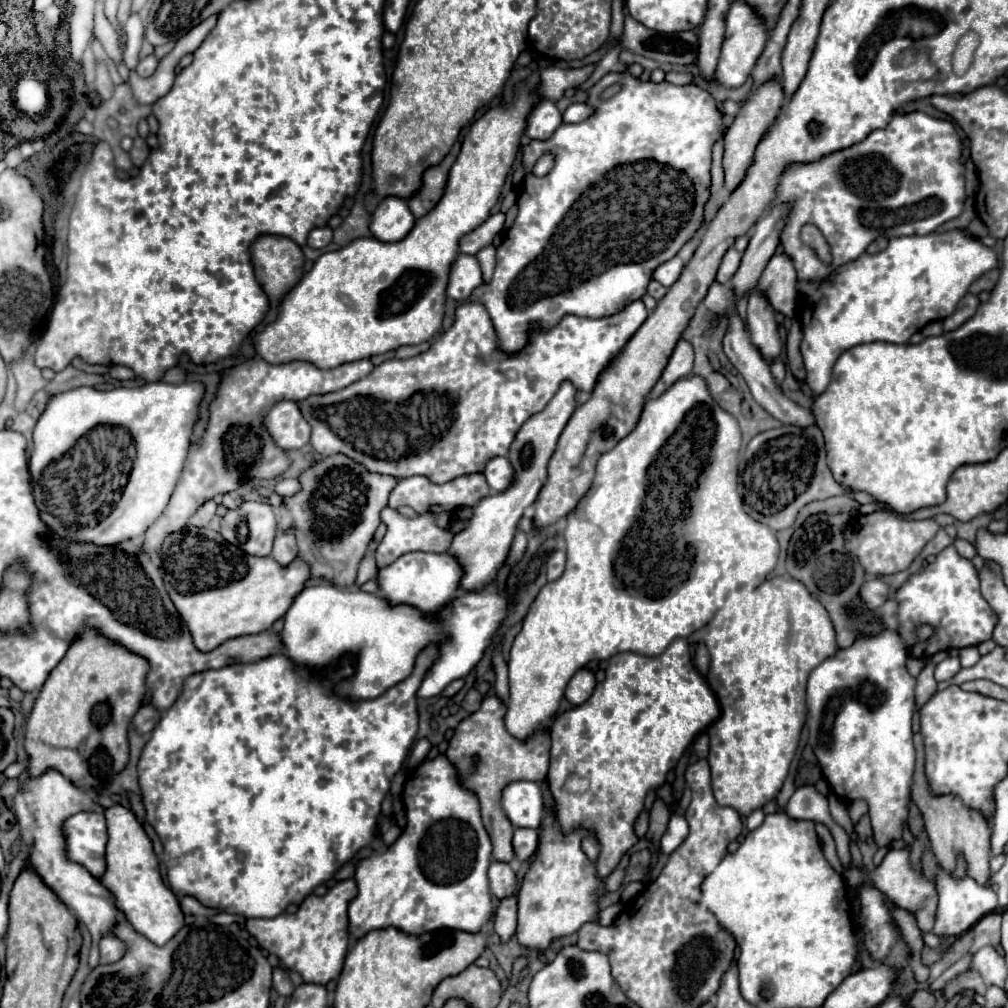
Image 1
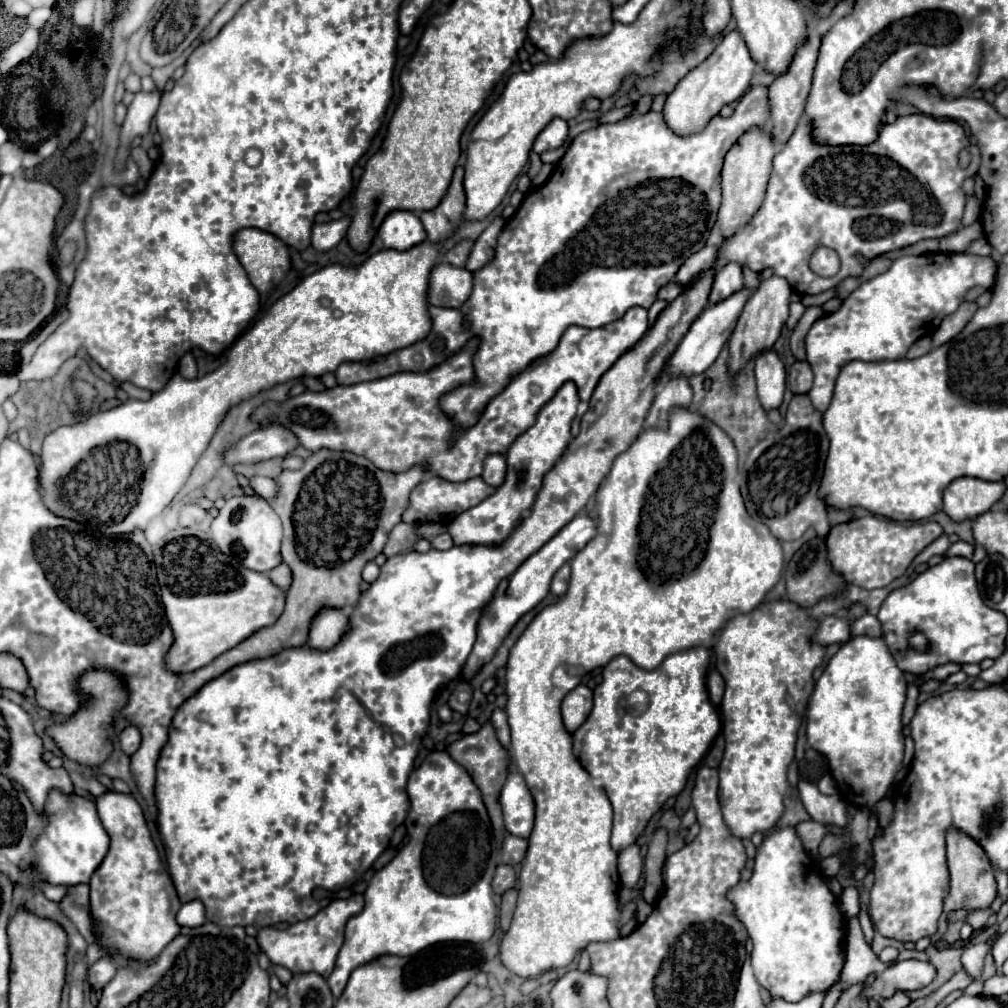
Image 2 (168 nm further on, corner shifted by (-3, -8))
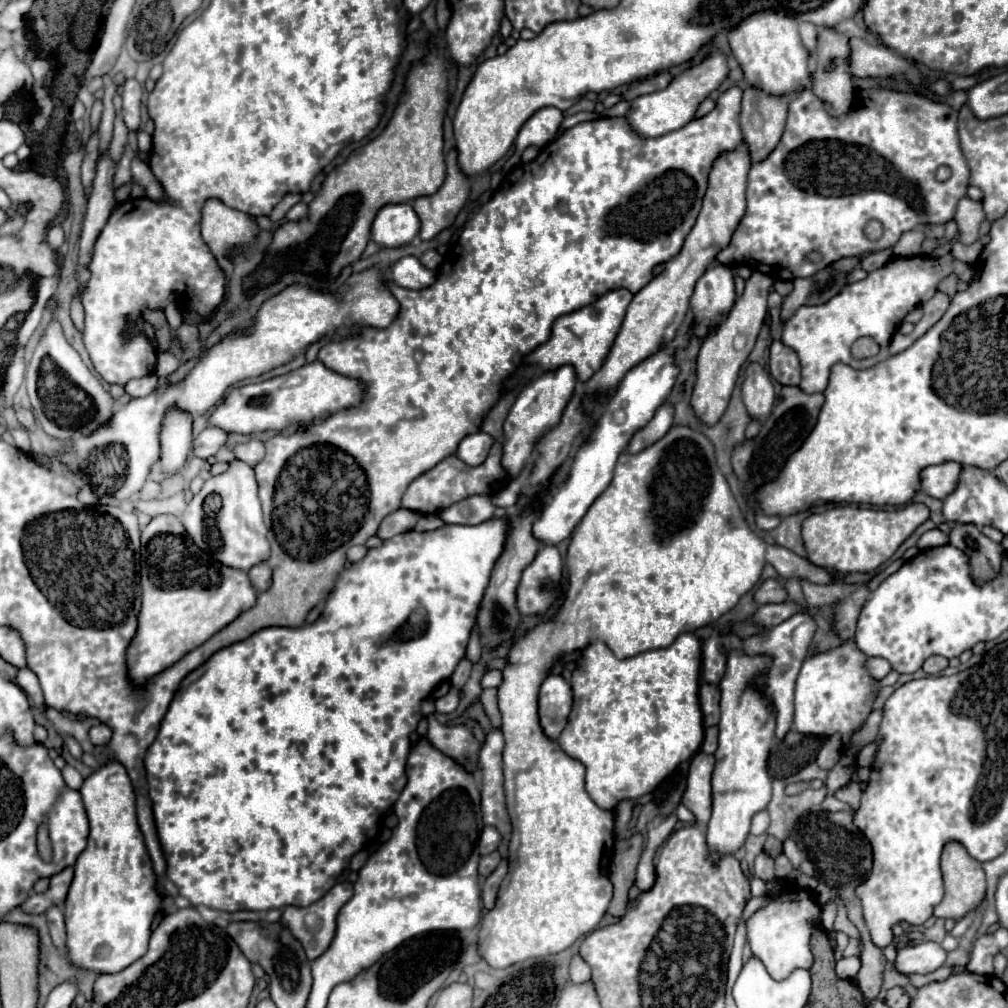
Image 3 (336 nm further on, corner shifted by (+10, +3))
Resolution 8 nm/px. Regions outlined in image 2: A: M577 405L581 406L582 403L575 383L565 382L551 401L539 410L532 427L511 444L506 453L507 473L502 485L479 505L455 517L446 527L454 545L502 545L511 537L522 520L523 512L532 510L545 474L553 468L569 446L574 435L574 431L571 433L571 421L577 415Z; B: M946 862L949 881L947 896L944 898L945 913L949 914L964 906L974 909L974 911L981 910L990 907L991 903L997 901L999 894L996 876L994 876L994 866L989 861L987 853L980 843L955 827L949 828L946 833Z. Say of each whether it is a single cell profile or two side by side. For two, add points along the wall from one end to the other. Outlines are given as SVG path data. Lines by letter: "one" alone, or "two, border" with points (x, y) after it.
A: one
B: one

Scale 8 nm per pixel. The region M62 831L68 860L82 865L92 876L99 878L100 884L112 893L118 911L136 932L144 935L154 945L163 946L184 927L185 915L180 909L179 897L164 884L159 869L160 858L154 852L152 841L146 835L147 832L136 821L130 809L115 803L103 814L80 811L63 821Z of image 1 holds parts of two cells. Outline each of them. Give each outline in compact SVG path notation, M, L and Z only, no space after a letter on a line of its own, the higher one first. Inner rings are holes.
M115 803L103 815L108 839L105 845L105 870L99 878L100 884L112 893L118 911L136 932L154 945L163 946L184 927L185 915L180 909L179 897L164 884L159 869L160 858L134 813Z
M80 811L63 821L62 831L68 860L82 865L100 878L105 870L105 845L108 834L102 813Z

